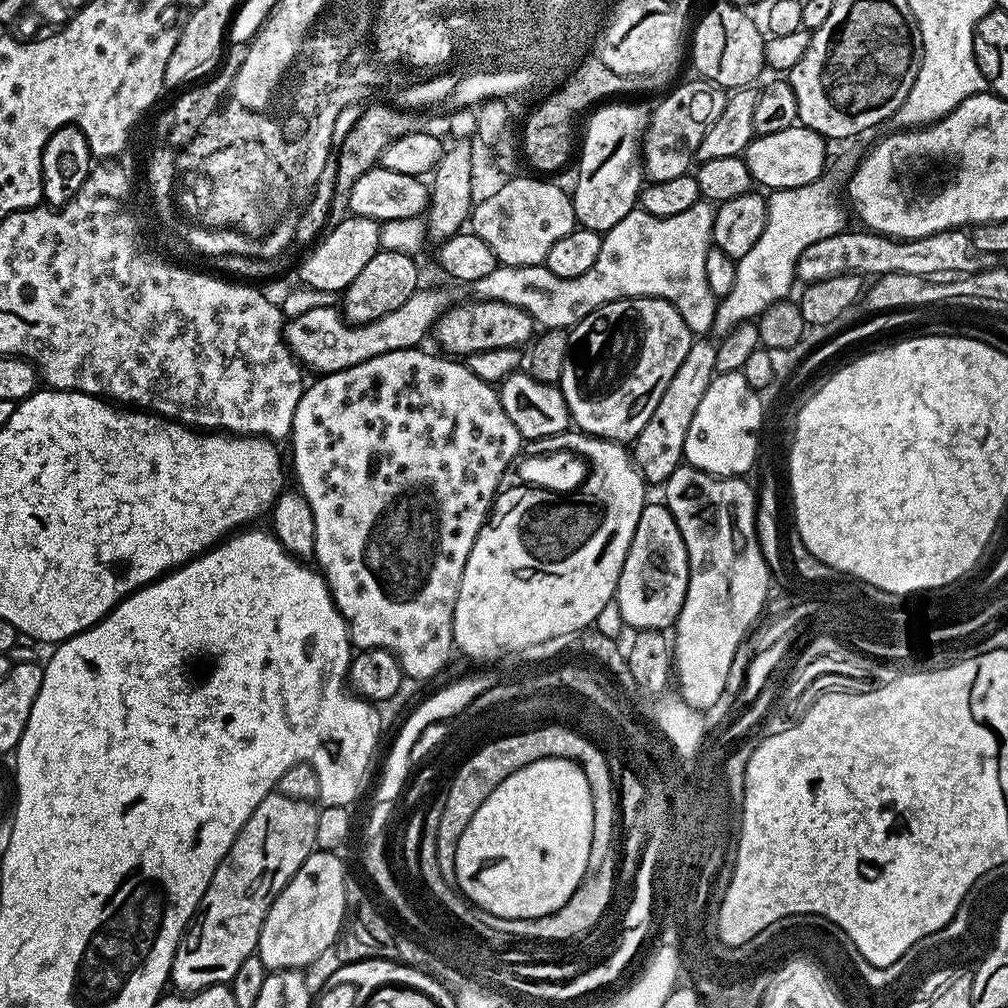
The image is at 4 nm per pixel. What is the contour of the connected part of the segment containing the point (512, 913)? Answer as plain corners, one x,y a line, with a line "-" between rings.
549,756
530,762
510,774
482,802
473,820
458,838
455,883
475,907
476,904
480,907
481,913
508,920
550,915
567,903
589,875
588,864
593,863
592,835
597,823
590,782
586,782
586,774
582,774
575,762

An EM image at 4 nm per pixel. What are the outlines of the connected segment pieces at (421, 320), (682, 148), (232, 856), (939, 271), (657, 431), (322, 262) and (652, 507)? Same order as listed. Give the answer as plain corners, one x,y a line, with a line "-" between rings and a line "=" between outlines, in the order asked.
424,286
410,294
410,298
398,306
398,310
390,310
382,314
382,318
365,324
349,324
336,306
314,308
291,317
285,323
284,341
305,369
313,368
316,374
337,372
358,366
358,362
378,358
378,354
390,354
390,350
417,347
420,339
435,329
436,321
449,307
450,301
442,289
=
703,78
691,79
685,84
677,83
667,93
669,96
656,109
651,109
642,136
644,175
651,182
667,182
670,178
689,175
698,146
702,138
706,138
706,130
710,130
724,109
725,89
717,88
=
275,790
268,793
262,802
258,802
250,818
242,826
242,830
234,838
228,853
214,870
214,878
208,884
206,894
200,900
195,917
180,938
176,948
171,987
184,994
200,992
211,988
214,984
227,985
238,974
238,966
246,962
256,952
256,943
262,930
262,922
276,901
276,896
294,878
294,874
306,862
306,858
316,848
316,831
318,830
318,808
307,800
295,800
283,796
=
951,228
917,240
896,240
893,236
883,236
880,232
859,231
845,230
838,234
830,234
830,238
822,238
822,242
814,242
814,246
802,250
802,258
798,258
796,263
796,280
802,282
801,285
807,286
835,276
875,278
886,274
906,274
921,278
963,278
978,274
982,270
990,270
998,264
998,257
988,254
986,250
978,250
971,235
963,228
=
708,338
693,339
686,358
682,358
682,366
674,370
674,378
662,390
662,398
658,398
658,406
654,406
654,414
650,414
650,422
642,426
630,448
630,455
635,467
639,470
645,483
656,486
663,485
670,474
683,463
686,442
686,430
690,430
690,422
702,397
710,386
716,370
716,344
=
351,214
345,217
345,220
338,221
336,225
332,224
315,241
316,249
300,264
300,282
314,291
343,293
350,286
350,282
354,282
354,278
362,274
362,266
366,266
366,262
370,262
370,258
374,258
374,254
381,251
381,221
=
660,502
657,504
645,503
642,514
638,518
638,526
634,530
634,538
630,542
630,550
626,554
626,562
622,566
622,574
616,583
614,603
618,606
625,625
632,630
671,629
682,610
687,585
688,551
686,550
686,542
670,514
670,510

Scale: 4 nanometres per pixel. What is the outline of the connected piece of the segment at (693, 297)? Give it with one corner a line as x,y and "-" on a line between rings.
701,202
690,206
682,214
674,214
670,218
658,218
643,210
633,210
618,222
609,232
603,233
598,250
598,258
594,258
594,266
586,270
586,274
578,274
578,278
558,278
547,266
506,266
500,264
486,278
478,278
474,285
475,299
497,300
510,306
518,306
527,312
541,329
571,329
586,314
590,314
603,304
615,300
626,300
634,296
656,296
660,300
670,302
682,314
682,322
694,334
708,334
714,322
718,297
712,293
708,279
704,277
704,263
708,249
713,247
712,218
714,208
711,203

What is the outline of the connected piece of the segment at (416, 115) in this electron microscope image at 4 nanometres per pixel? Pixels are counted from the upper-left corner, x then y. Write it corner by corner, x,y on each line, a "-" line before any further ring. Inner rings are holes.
369,103
358,122
353,124
353,129
347,134
344,141
338,144
335,158
338,160
338,176
336,186
341,193
348,193
371,168
380,163
380,156
389,148
394,141
415,132
432,132
432,120
428,114
421,114
416,110
401,110
399,107
387,108
384,104
-
340,150
340,151
339,151

